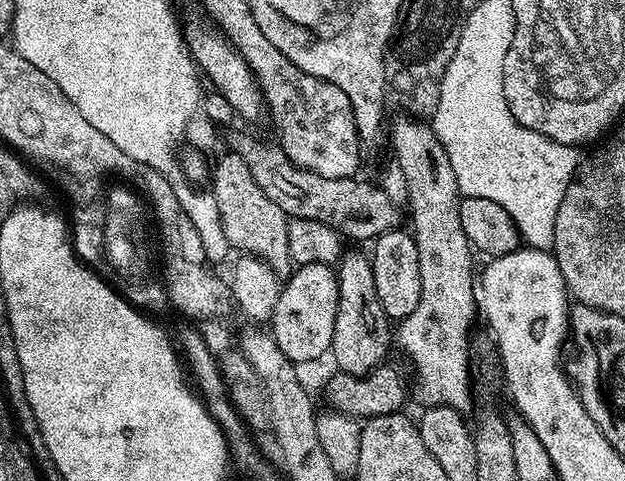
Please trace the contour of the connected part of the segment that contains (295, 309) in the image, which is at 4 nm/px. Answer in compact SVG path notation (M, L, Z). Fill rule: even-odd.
M316 263L296 266L291 278L282 284L279 300L269 320L269 333L277 345L281 345L281 353L285 353L292 363L311 363L330 352L338 300L339 277L334 266Z

